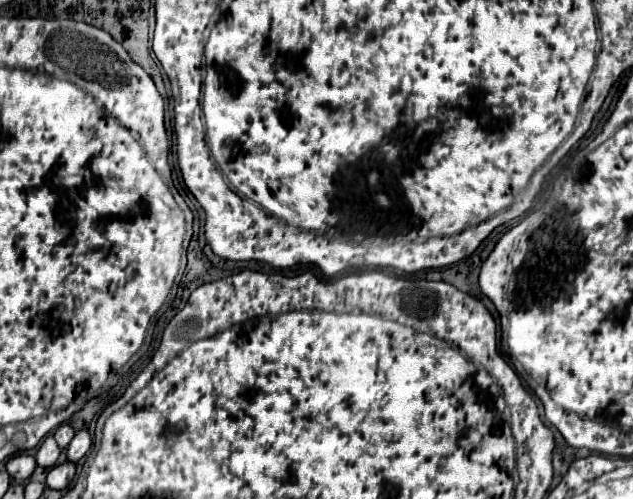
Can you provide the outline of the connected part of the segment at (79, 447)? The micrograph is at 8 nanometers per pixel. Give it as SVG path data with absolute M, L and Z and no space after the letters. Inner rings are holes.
M87 429L77 431L75 437L73 437L73 441L67 447L67 461L77 463L89 451L89 447L91 447L91 437L89 437Z

